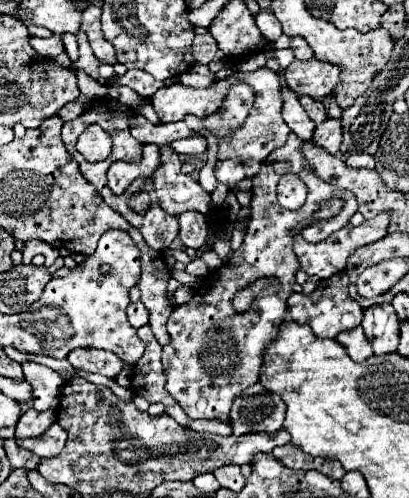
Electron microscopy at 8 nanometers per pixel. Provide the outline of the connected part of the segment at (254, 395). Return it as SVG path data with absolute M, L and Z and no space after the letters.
M253 385L251 391L239 395L231 407L231 427L233 435L245 435L255 431L277 433L281 421L285 419L285 403L275 393Z

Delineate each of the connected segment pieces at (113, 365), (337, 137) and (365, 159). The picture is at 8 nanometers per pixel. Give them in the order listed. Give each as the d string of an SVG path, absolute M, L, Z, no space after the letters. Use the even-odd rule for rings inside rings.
M73 349L67 355L67 361L75 369L99 373L99 375L105 375L105 377L115 377L123 367L123 361L115 353L99 351L99 349Z
M327 117L321 125L317 125L311 143L325 147L329 153L339 153L339 147L341 147L341 119Z
M355 153L355 155L347 155L345 157L345 163L349 165L349 167L367 167L367 169L373 169L375 167L375 159L371 157L371 155L367 155L367 153Z

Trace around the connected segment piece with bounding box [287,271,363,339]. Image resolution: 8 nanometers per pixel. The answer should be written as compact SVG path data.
M345 271L335 273L333 277L321 281L317 285L317 289L311 295L303 295L303 293L293 293L287 303L289 303L289 317L297 323L305 323L313 329L313 333L317 337L337 337L339 333L353 329L357 325L361 325L363 319L363 309L357 301L353 301L347 295L347 285L349 285L349 277Z

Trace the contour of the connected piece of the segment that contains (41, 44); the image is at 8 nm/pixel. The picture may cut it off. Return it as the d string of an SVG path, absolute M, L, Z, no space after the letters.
M54 34L49 38L31 37L30 45L43 57L54 59L57 55L65 51L60 35Z

